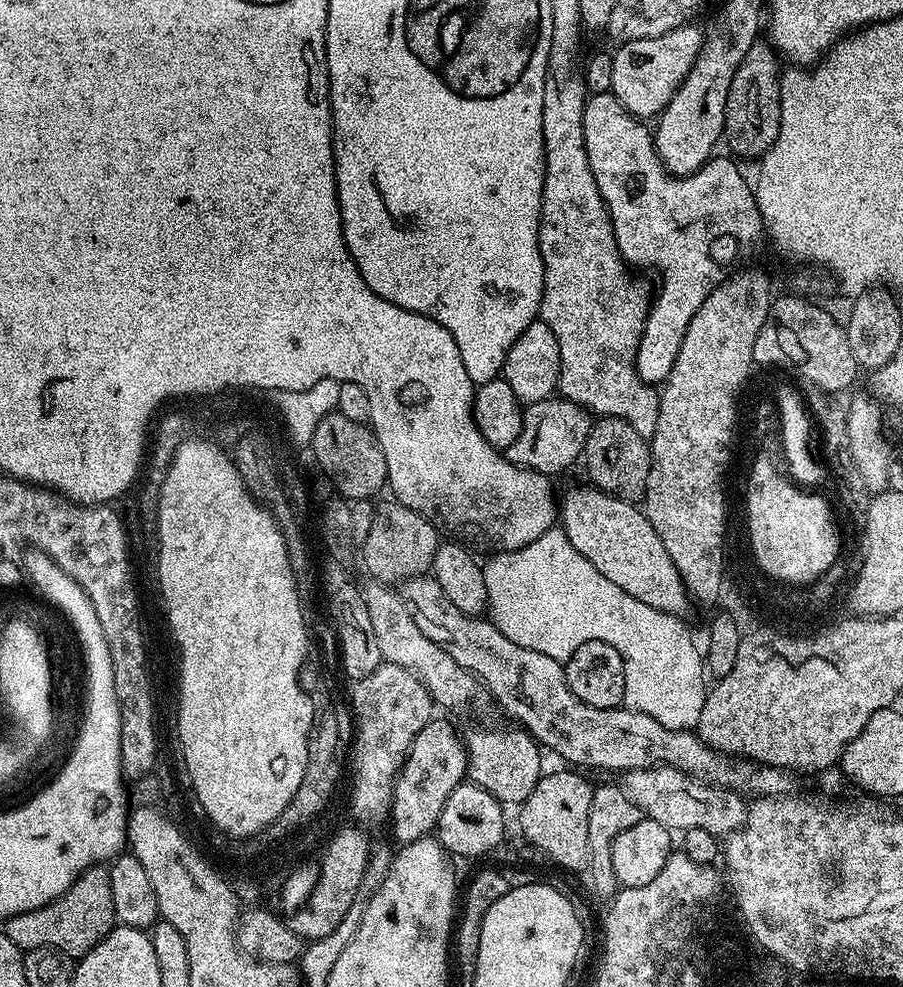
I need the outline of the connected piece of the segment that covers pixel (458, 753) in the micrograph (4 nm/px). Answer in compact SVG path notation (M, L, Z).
M433 718L418 734L412 743L412 749L404 757L404 764L400 767L400 774L396 777L394 794L392 795L392 836L400 840L401 845L415 840L423 840L435 829L438 818L442 814L442 806L446 806L446 798L454 794L458 785L465 783L468 774L468 749L462 736L456 733L456 728L448 720Z

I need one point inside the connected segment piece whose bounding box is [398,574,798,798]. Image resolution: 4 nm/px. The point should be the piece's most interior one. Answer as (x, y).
(530, 687)

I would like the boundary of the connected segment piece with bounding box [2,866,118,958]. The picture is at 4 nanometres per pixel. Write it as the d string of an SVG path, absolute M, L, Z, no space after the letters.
M104 866L87 868L76 881L54 902L33 912L12 916L3 921L2 930L14 946L21 950L30 948L57 948L67 956L85 956L94 946L98 946L117 927L114 914L114 898L110 894L110 874Z

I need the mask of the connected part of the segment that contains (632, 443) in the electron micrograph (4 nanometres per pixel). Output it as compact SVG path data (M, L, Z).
M616 416L597 419L586 438L582 464L588 467L588 476L595 487L623 500L643 501L646 478L652 469L652 450L649 441L630 422Z

